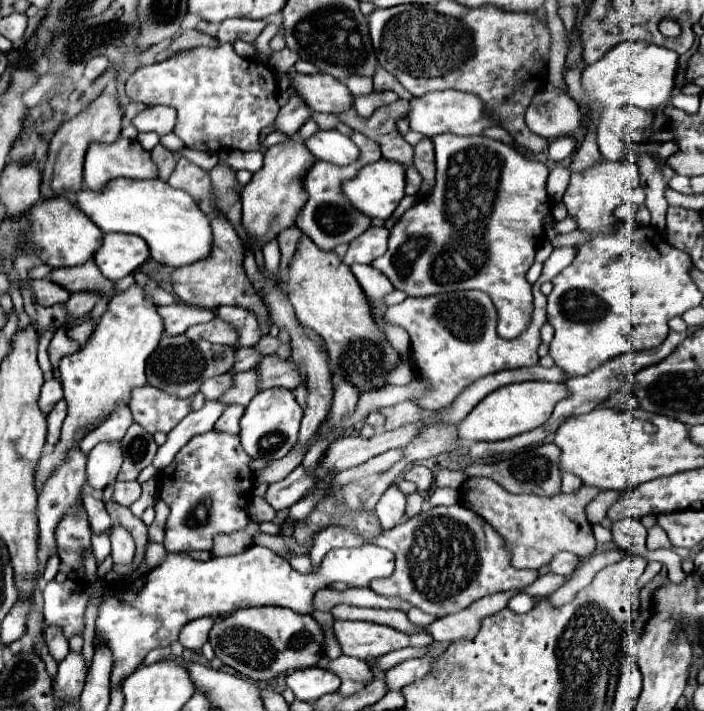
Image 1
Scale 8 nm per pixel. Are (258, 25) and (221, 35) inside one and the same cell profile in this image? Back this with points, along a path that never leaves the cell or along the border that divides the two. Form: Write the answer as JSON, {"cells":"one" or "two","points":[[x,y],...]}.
{"cells":"one","points":[[228,26]]}

